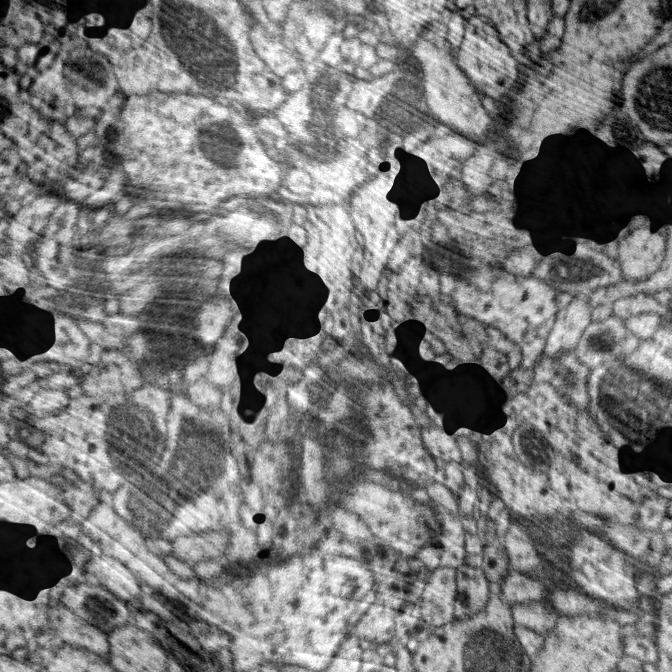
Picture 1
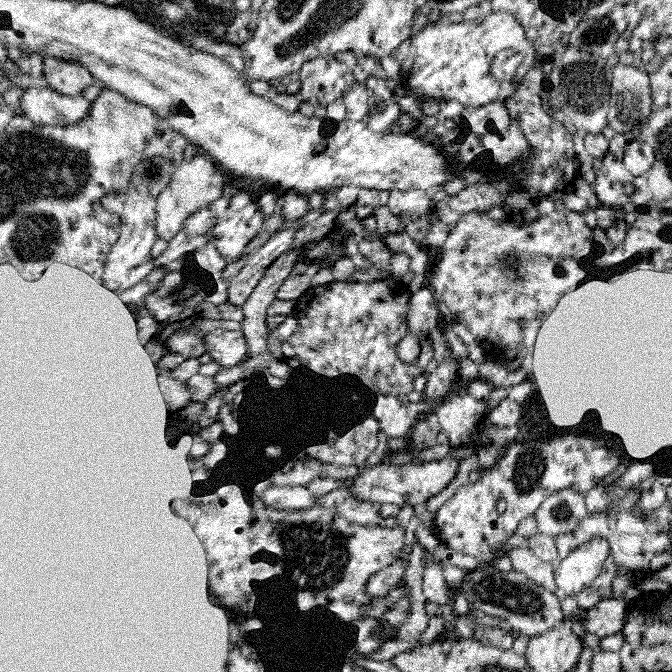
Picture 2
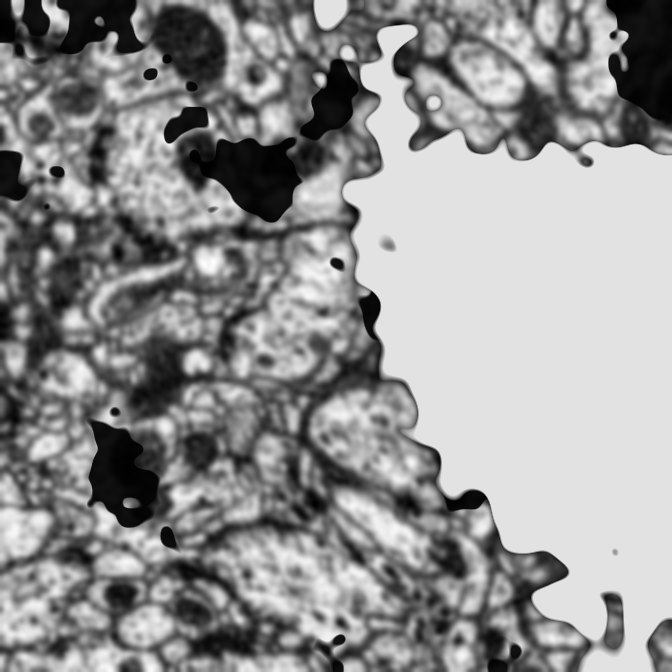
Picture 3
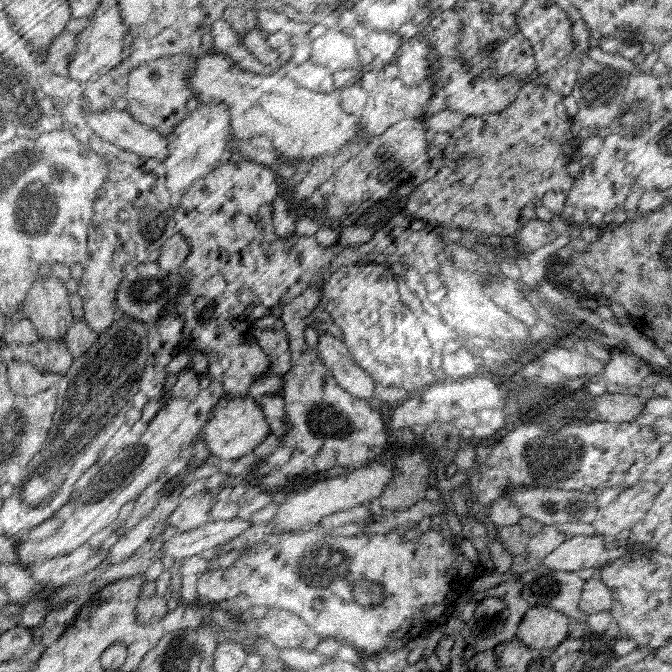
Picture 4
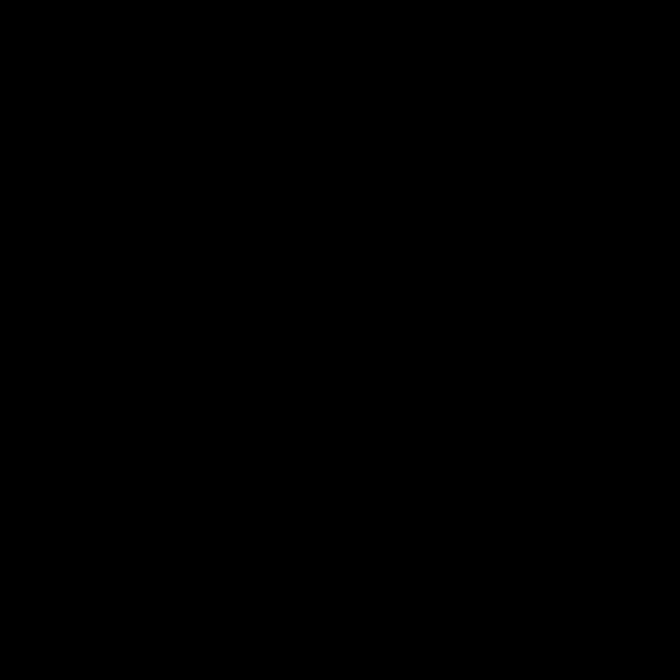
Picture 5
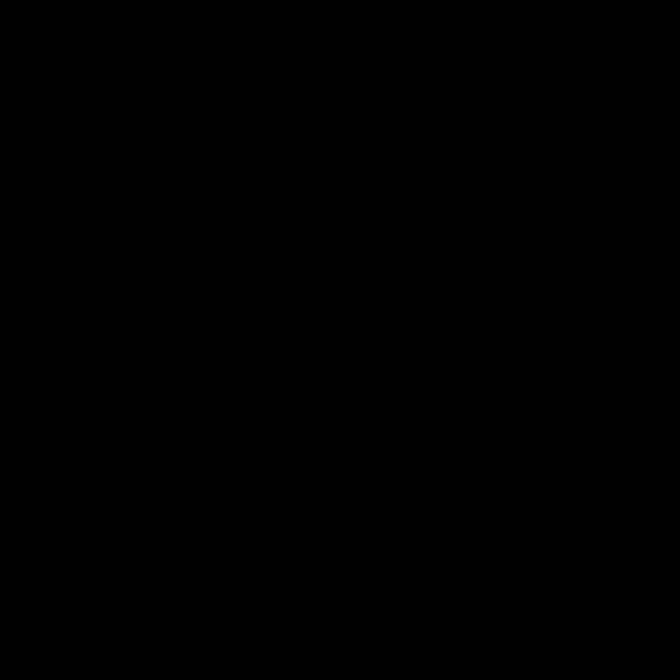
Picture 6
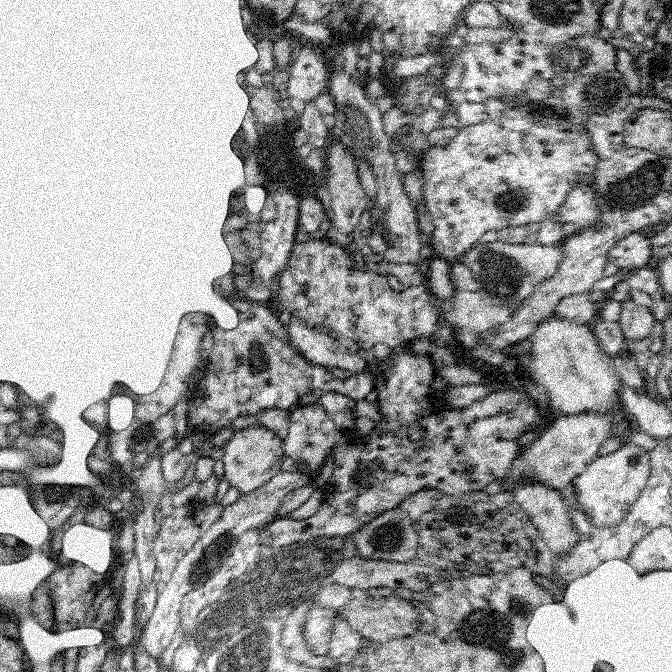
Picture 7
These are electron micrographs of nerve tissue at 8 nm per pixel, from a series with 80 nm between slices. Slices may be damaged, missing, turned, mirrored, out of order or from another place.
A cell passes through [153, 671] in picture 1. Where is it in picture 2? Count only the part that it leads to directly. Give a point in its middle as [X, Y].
[557, 652]

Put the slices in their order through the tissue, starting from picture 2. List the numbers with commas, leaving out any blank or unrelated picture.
2, 4, 7, 3, 1

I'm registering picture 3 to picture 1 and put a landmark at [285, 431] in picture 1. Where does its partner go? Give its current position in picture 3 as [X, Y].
[283, 426]

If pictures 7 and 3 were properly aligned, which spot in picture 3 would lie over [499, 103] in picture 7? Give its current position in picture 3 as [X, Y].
[91, 178]

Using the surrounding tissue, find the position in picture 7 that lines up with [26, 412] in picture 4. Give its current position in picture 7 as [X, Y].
[262, 651]

